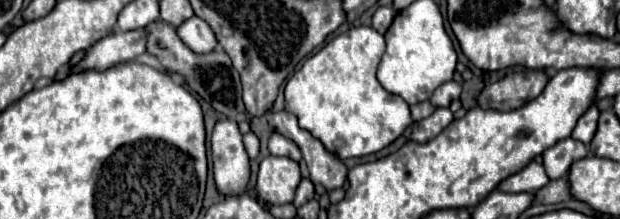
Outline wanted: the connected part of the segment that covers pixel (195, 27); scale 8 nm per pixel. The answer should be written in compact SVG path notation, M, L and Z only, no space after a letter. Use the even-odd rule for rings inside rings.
M198 16L186 20L182 26L178 26L176 32L178 32L180 40L196 54L208 54L218 46L218 40L216 40L212 28Z

